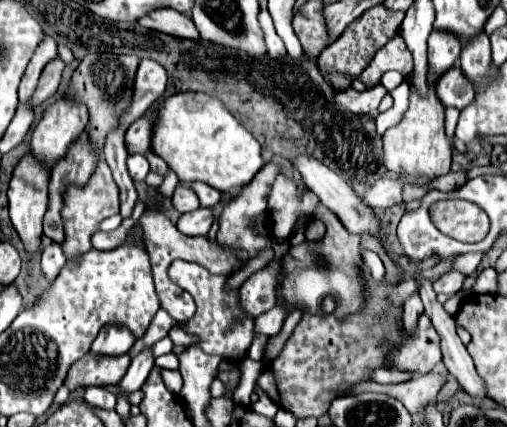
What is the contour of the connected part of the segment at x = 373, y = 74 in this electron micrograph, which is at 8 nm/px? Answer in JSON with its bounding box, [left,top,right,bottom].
[358,34,412,88]

